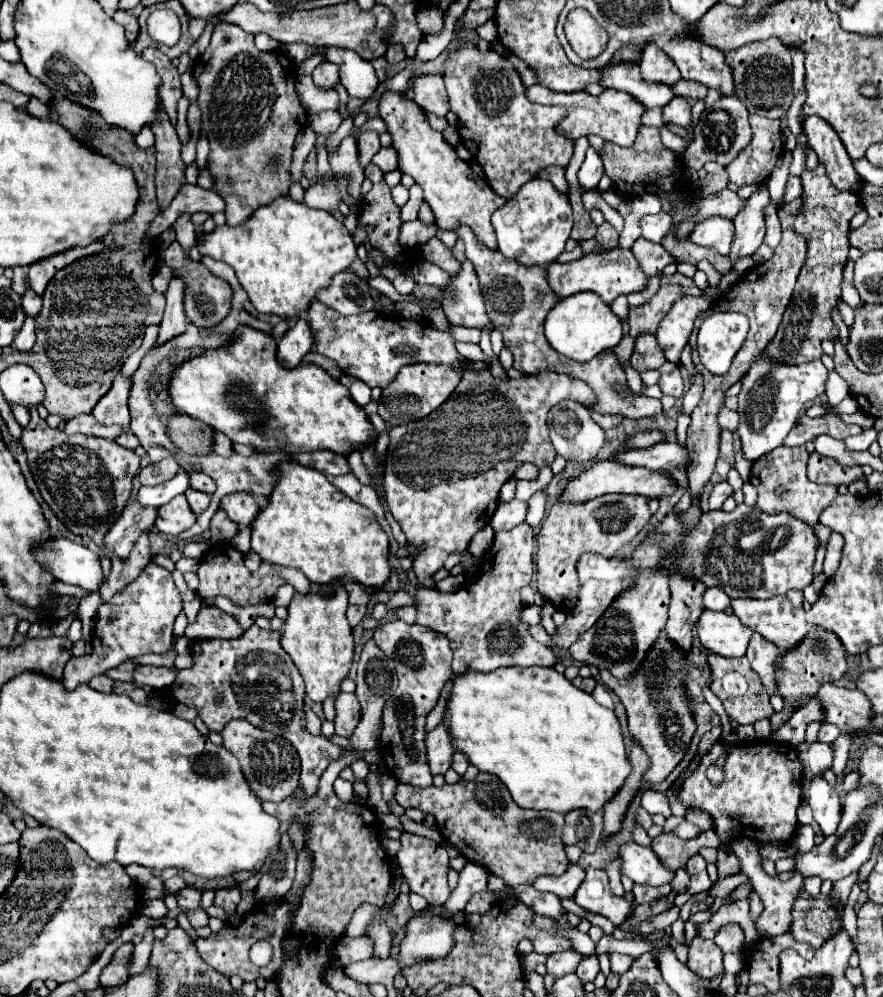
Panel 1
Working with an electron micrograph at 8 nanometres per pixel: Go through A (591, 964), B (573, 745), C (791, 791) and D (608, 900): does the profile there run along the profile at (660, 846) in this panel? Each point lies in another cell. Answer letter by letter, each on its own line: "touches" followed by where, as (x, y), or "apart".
A: apart
B: apart
C: touches (717, 835)
D: apart

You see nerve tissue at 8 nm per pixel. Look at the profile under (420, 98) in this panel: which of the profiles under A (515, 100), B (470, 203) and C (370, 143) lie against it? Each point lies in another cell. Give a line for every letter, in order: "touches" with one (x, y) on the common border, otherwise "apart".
A: touches (446, 92)
B: touches (416, 104)
C: apart

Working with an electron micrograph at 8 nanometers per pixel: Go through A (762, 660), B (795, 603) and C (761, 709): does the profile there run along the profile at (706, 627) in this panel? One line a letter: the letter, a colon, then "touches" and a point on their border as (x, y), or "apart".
A: touches (748, 643)
B: touches (743, 622)
C: touches (726, 657)

